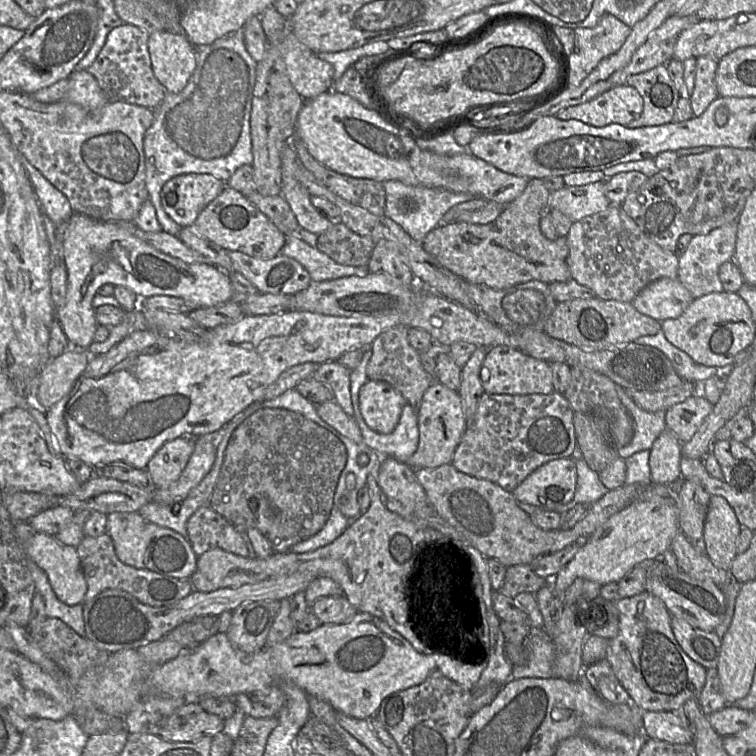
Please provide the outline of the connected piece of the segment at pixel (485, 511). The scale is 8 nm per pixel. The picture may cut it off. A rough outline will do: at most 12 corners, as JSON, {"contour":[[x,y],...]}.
{"contour":[[451,463],[415,476],[437,515],[487,559],[530,564],[589,537],[649,485],[608,491],[568,530]]}

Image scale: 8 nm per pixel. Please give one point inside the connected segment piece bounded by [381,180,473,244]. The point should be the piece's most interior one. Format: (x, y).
(418, 210)

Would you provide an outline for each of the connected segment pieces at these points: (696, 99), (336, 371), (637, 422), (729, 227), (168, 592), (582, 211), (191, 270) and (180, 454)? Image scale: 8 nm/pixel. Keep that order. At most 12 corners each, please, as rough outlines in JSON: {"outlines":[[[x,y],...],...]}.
{"outlines":[[[696,60],[689,100],[698,117],[719,97],[715,74],[719,60]],[[337,361],[318,365],[312,376],[327,385],[353,417],[350,370]],[[622,387],[616,391],[634,420],[631,442],[617,448],[625,460],[651,449],[667,429],[666,411],[639,408]],[[738,219],[693,235],[676,278],[694,299],[723,291],[734,259]],[[107,533],[76,549],[83,603],[105,590],[142,604],[175,604],[194,591],[179,580],[121,562]],[[603,181],[550,192],[549,208],[573,222],[610,205]],[[73,213],[55,318],[87,349],[105,284],[192,310],[231,301],[225,271],[166,255],[117,222]],[[182,436],[165,443],[146,471],[153,488],[178,480],[195,447]]]}

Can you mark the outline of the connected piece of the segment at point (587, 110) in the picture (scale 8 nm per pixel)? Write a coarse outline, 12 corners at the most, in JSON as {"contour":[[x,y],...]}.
{"contour":[[625,83],[583,104],[561,109],[560,120],[595,127],[639,118],[641,95]]}

